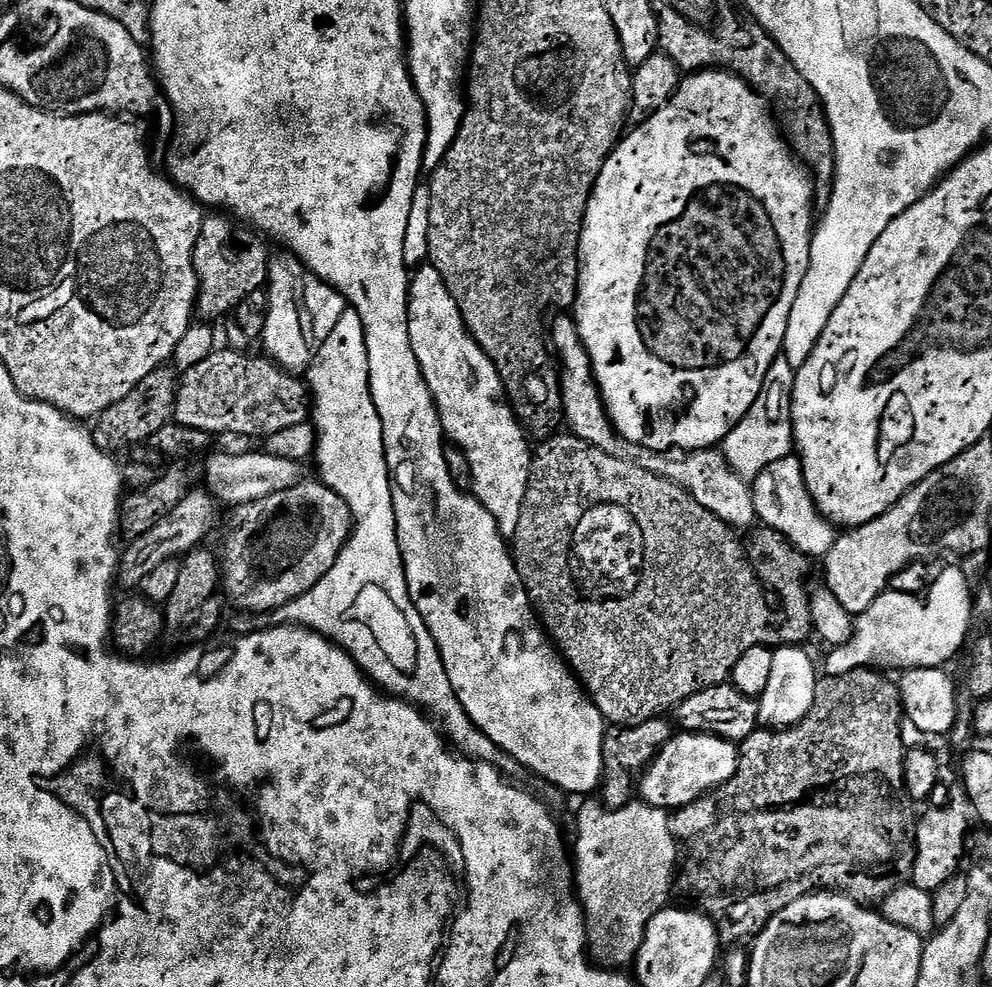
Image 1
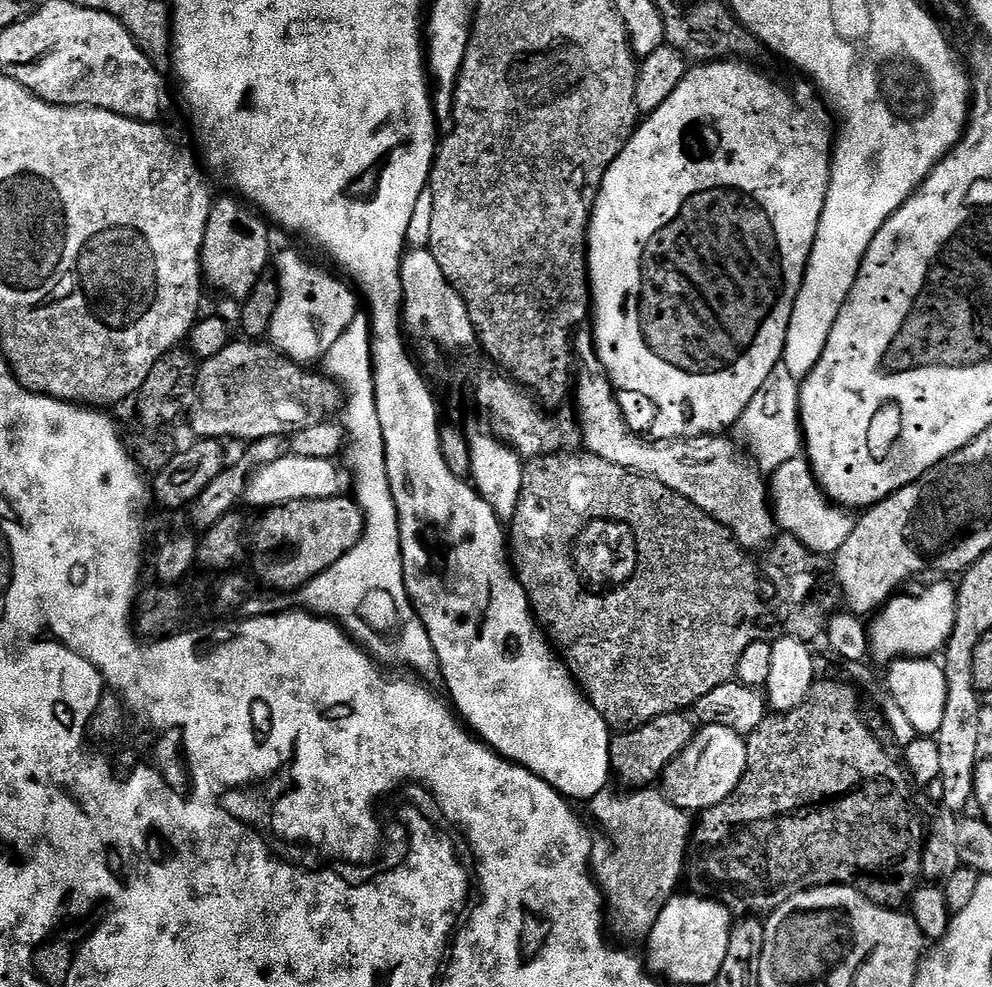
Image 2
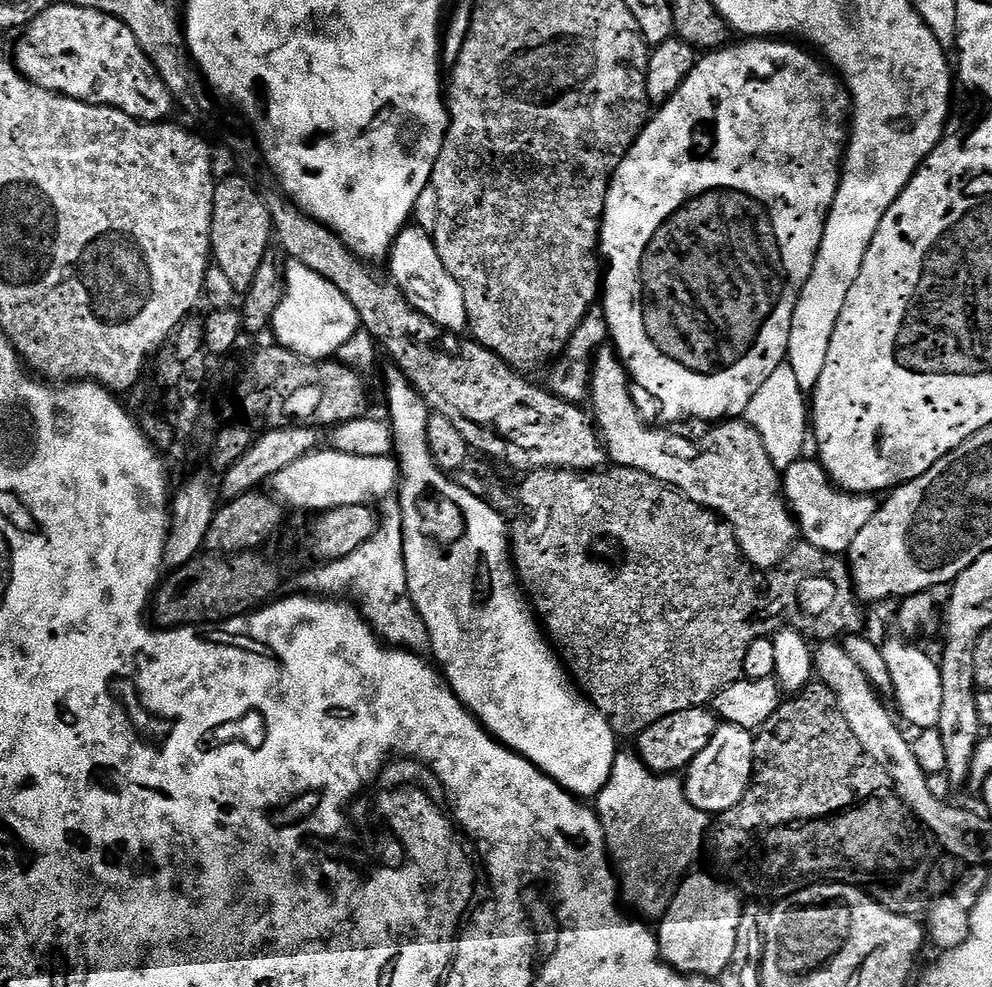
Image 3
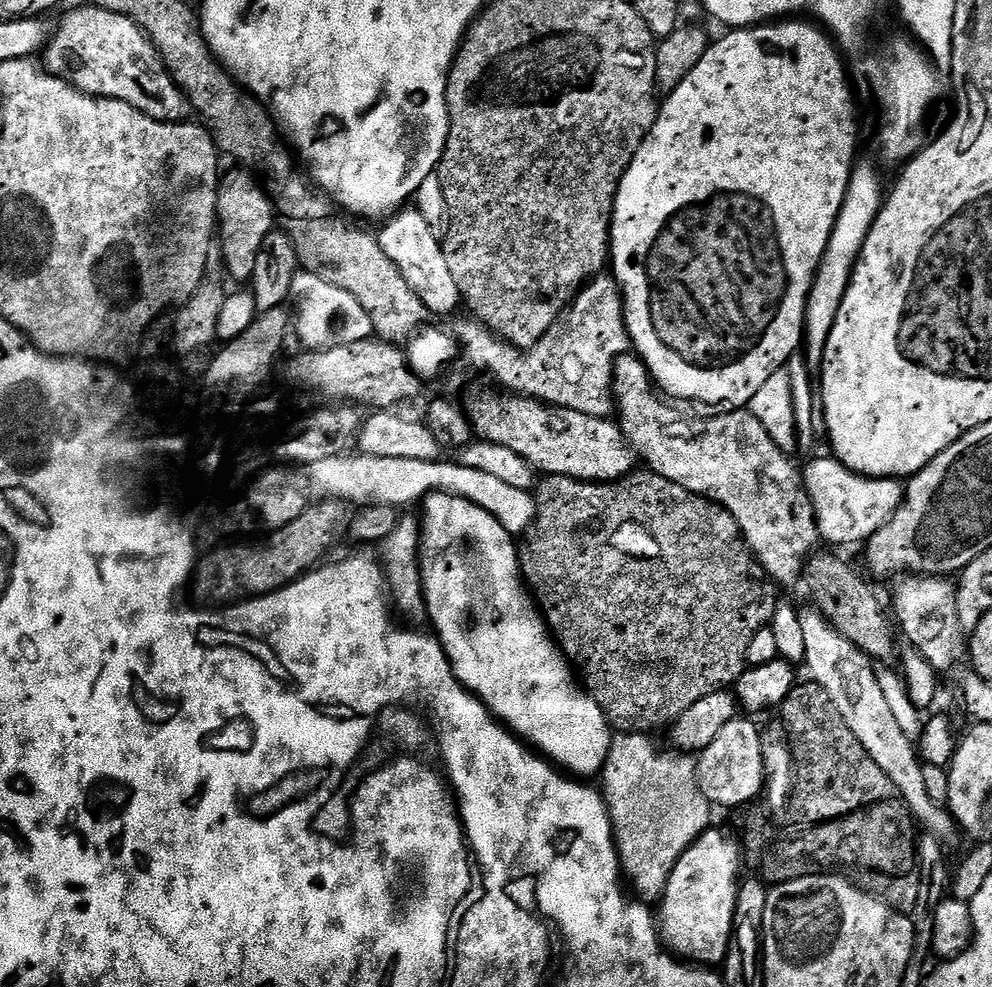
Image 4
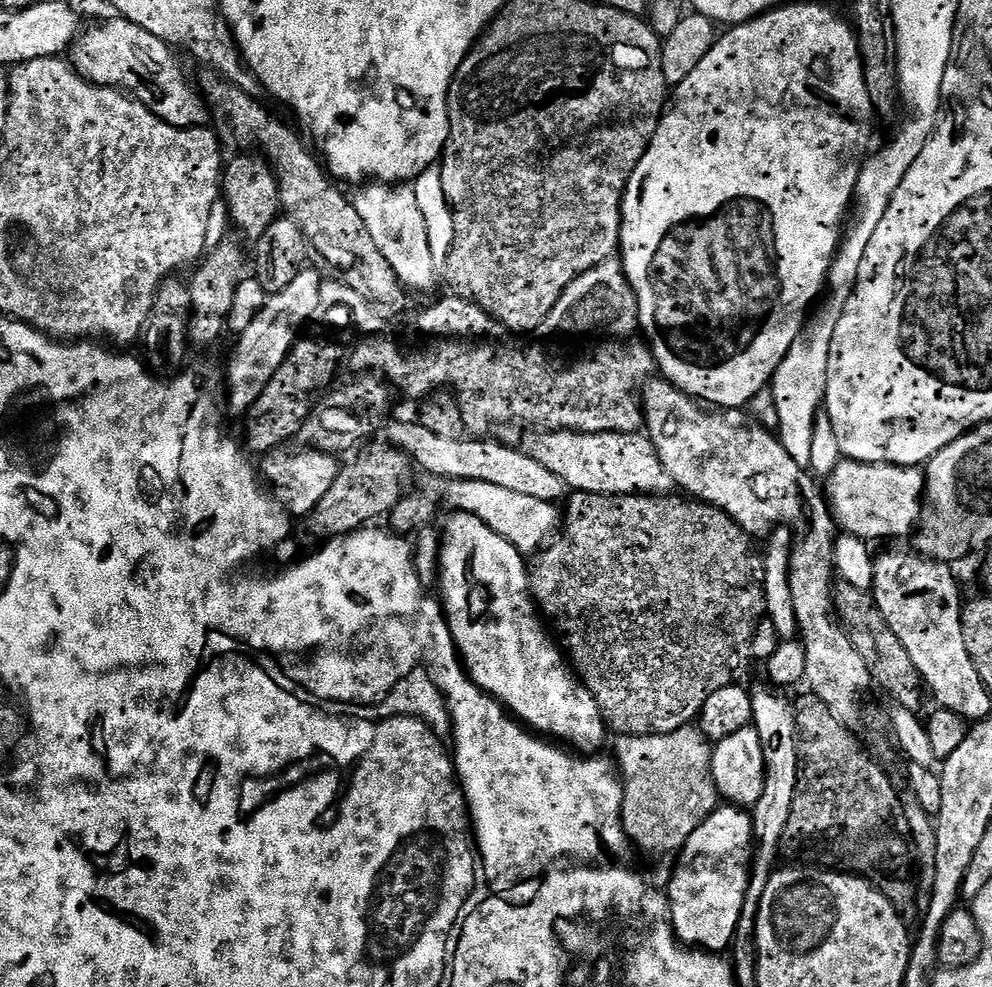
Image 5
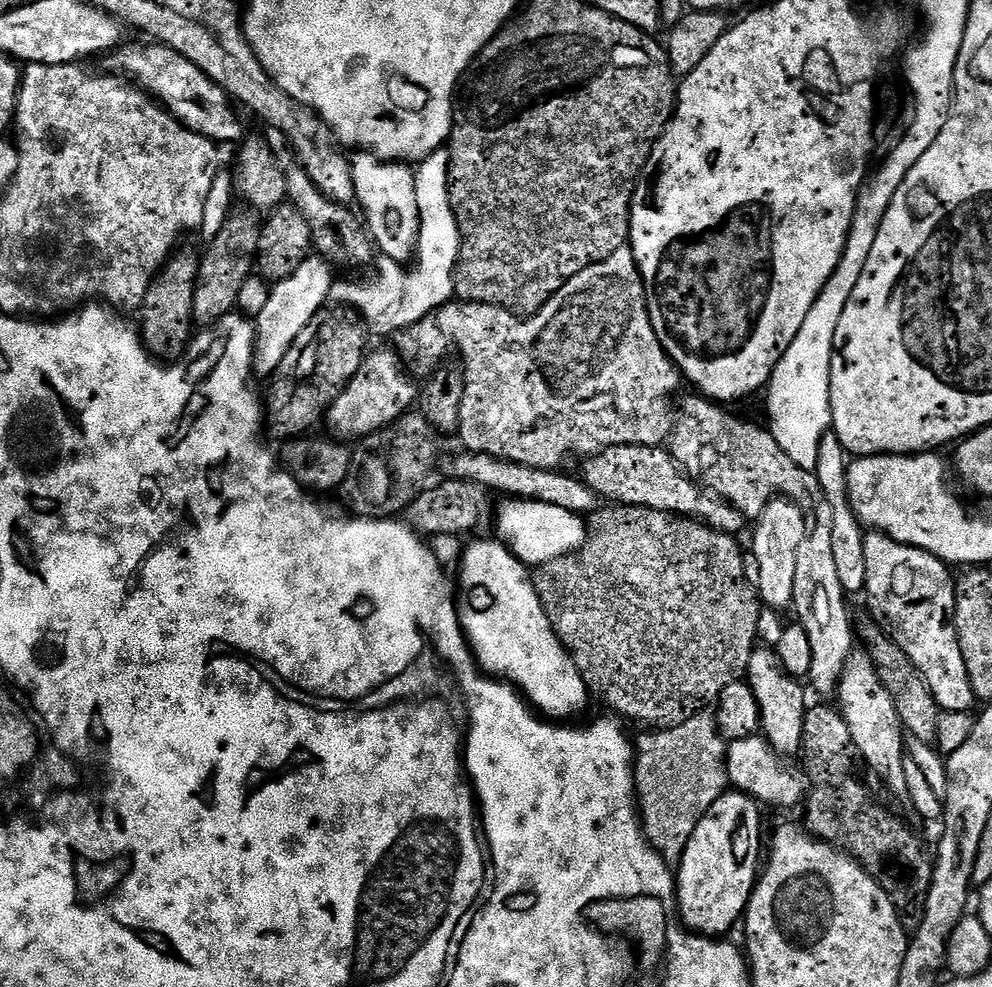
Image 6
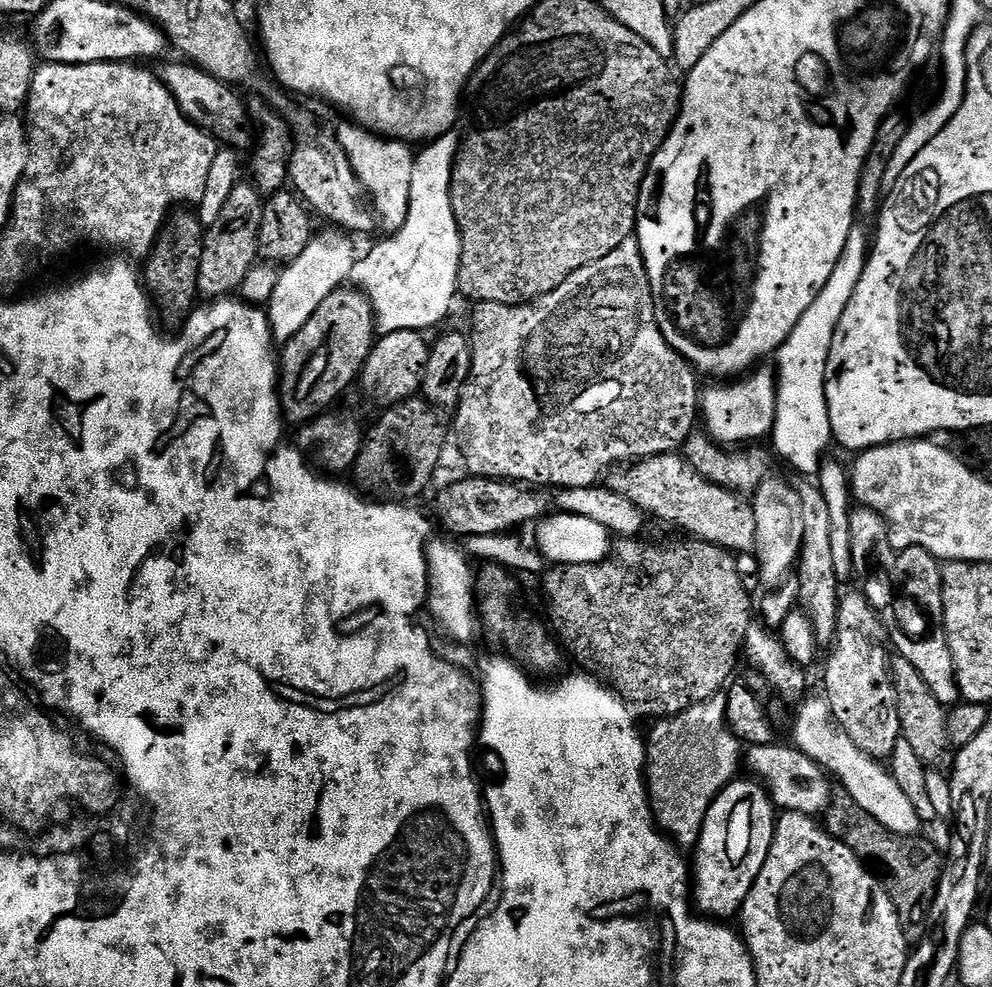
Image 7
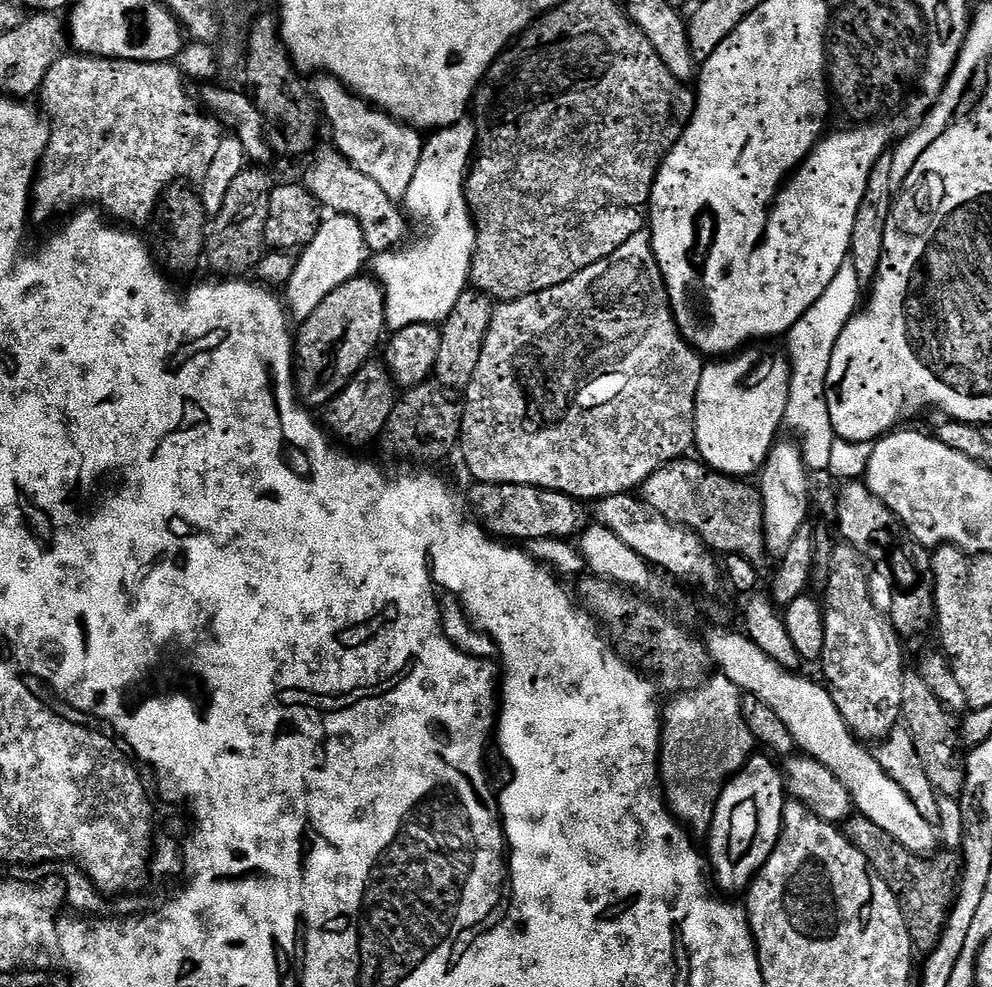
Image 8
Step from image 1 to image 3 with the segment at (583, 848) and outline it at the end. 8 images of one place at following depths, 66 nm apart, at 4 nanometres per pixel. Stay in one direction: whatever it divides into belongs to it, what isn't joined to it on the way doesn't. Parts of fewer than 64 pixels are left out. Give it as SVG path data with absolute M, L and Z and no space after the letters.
M632 750L617 751L610 778L594 798L594 811L600 817L600 825L604 827L604 844L608 847L611 867L618 877L618 892L623 903L637 908L645 921L663 920L682 877L693 867L691 864L695 862L700 847L706 844L710 832L709 813L698 810L698 806L688 801L684 793L684 781L679 775L651 772Z

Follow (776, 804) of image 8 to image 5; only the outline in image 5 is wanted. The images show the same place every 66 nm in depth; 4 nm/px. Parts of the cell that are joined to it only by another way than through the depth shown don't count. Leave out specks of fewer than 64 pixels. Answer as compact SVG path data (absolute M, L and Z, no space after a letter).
M717 807L690 834L675 861L676 869L666 891L672 928L681 945L717 954L731 949L746 898L753 855L752 818L743 807Z

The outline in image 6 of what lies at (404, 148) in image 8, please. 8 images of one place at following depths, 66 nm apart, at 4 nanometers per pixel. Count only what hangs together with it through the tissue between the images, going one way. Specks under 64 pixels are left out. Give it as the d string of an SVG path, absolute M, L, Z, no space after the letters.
M363 150L357 151L351 157L350 163L352 165L352 181L356 191L355 203L360 204L361 209L359 208L359 211L366 221L367 233L374 241L375 247L379 251L381 248L384 251L383 255L389 260L411 261L420 237L420 195L416 189L417 173L413 169L411 172L408 169L411 167L407 163L380 160Z

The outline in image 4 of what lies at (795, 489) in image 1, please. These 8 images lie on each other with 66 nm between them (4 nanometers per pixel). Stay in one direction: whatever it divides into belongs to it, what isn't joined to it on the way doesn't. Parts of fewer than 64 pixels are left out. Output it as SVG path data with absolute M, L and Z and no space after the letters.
M827 459L812 460L802 468L802 491L816 515L820 539L825 545L863 545L899 510L904 501L905 485L896 478L874 480L858 476L839 460Z

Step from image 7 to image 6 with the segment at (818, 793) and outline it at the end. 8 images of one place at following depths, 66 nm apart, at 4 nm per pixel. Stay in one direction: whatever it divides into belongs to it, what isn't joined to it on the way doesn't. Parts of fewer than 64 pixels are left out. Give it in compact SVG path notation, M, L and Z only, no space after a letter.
M763 735L734 740L728 744L728 783L735 791L744 792L761 805L781 804L784 808L792 808L795 804L803 805L810 792L810 781L799 767L784 768L785 761L769 746Z

